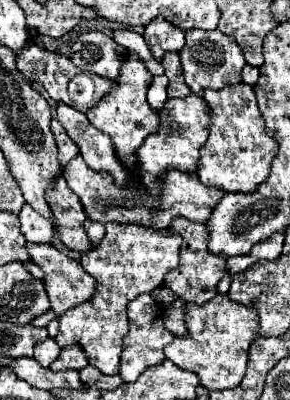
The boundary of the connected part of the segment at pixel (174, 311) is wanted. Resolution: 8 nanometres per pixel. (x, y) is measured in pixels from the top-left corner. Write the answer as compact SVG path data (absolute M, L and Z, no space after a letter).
M177 297L175 303L163 313L165 327L167 327L171 333L177 333L177 335L187 333L187 329L185 329L185 321L183 321L183 309L185 309L185 303L183 303L183 299Z

